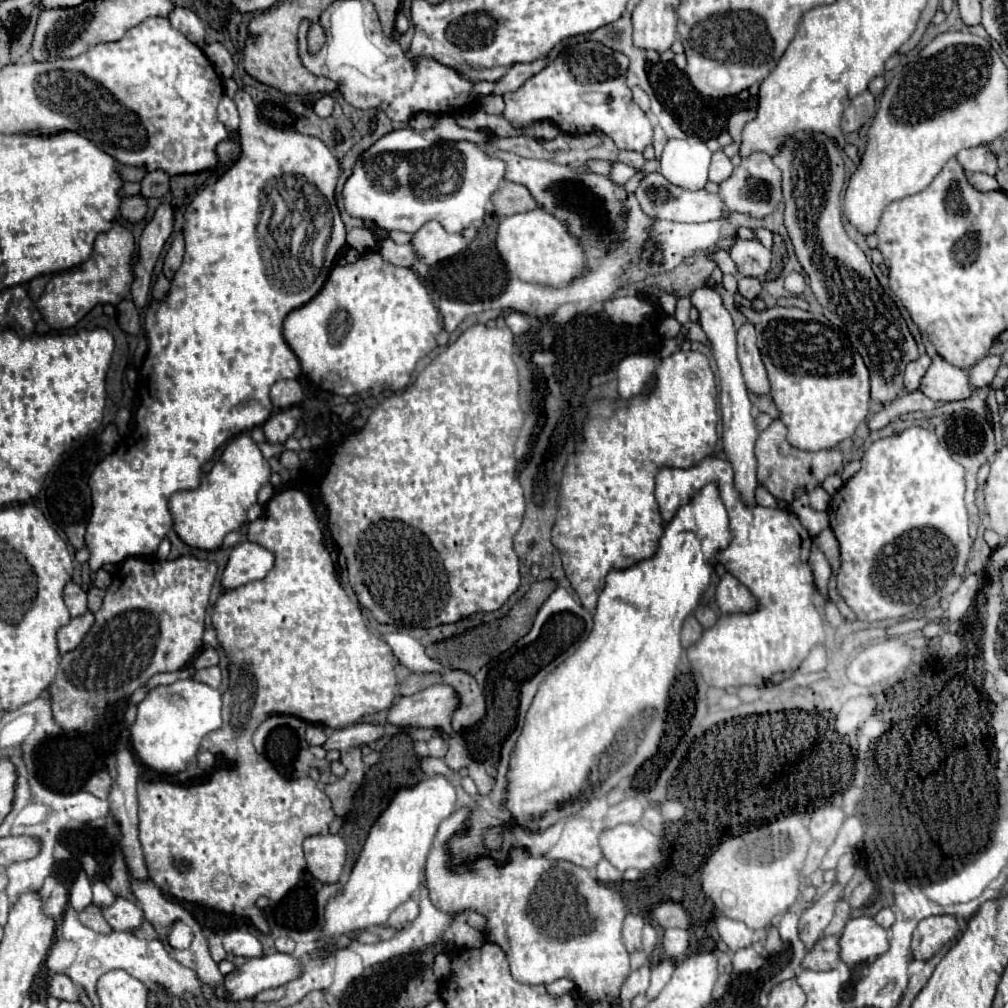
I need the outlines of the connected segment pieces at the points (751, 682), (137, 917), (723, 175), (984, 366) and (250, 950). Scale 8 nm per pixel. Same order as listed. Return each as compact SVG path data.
M706 458L690 470L662 468L658 472L658 476L656 476L656 500L658 500L664 524L668 524L674 518L674 514L678 512L678 508L688 504L690 498L710 482L718 484L720 498L722 498L722 502L728 510L728 516L730 516L730 532L732 532L730 544L724 550L718 550L716 558L732 576L736 576L740 582L744 582L744 586L750 590L750 594L758 600L758 608L752 612L722 614L712 628L706 628L702 632L698 642L694 642L690 648L686 648L686 654L688 654L690 664L702 674L704 682L714 686L714 688L730 688L730 686L734 686L734 688L738 688L738 686L762 688L764 684L776 686L782 680L790 678L798 670L798 666L802 664L802 660L808 656L808 652L814 646L824 644L824 624L822 624L822 618L820 618L820 614L814 606L814 600L812 600L814 592L816 592L816 584L814 584L812 570L808 566L812 536L800 524L798 516L790 510L764 508L760 504L748 506L746 502L742 502L740 494L734 488L732 464L728 460L720 460L720 458Z
M116 896L116 900L110 906L102 908L102 916L114 930L126 930L126 932L138 928L144 918L138 904L132 904L130 900L120 896Z
M714 152L712 154L712 164L710 164L710 172L708 172L708 180L710 182L724 182L728 176L732 174L732 162L724 152Z
M986 356L980 362L976 362L970 370L968 370L968 380L972 388L982 388L988 386L994 378L994 374L1000 368L1000 356Z
M242 928L228 930L228 932L224 932L222 942L224 942L226 952L232 952L236 956L244 956L244 958L258 958L258 956L262 956L260 940L252 932L248 932L248 930L242 930Z

